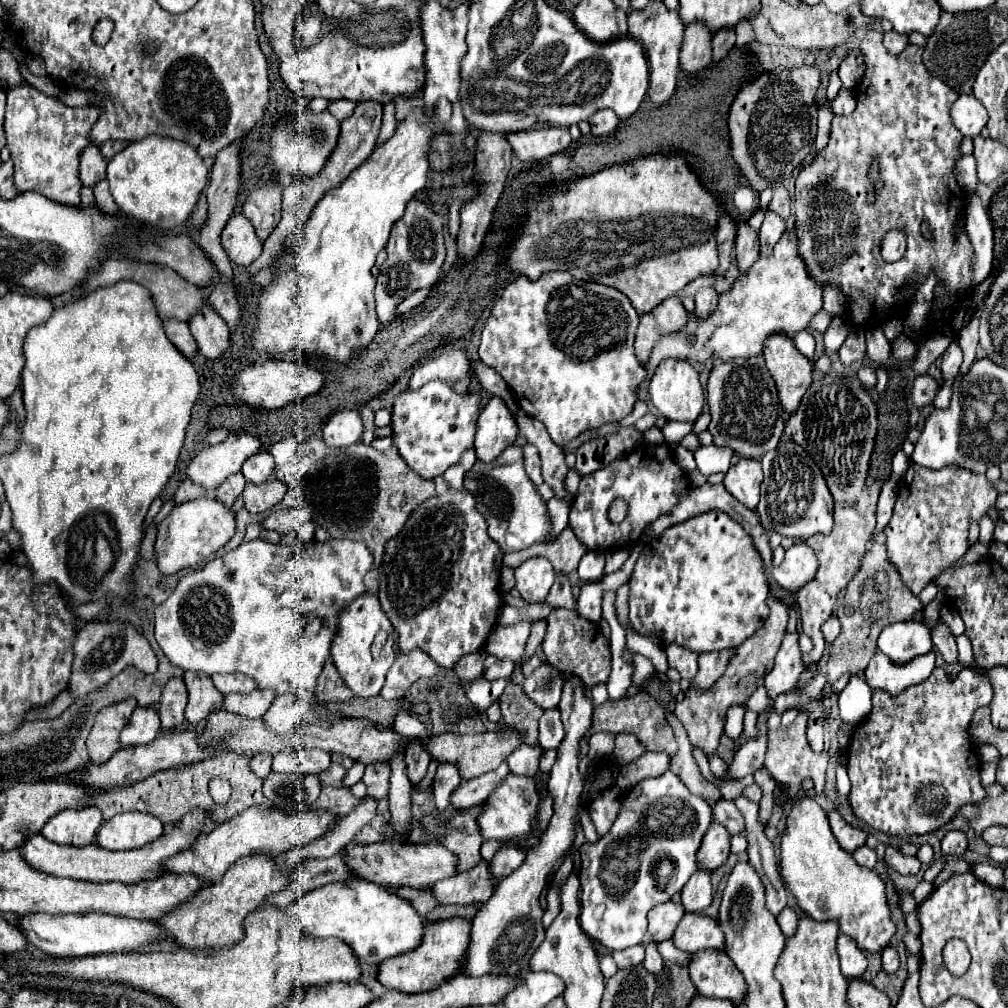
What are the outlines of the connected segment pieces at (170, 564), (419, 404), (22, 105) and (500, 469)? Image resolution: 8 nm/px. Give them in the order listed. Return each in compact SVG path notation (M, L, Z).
M214 497L194 499L176 505L172 513L158 525L156 563L160 573L174 575L180 569L202 565L212 553L222 549L234 537L234 531L236 531L234 511L222 505L220 501L216 501Z
M430 381L418 391L406 391L394 401L392 429L394 445L402 459L424 479L440 477L460 455L474 445L476 417L480 413L480 395L458 395L442 381Z
M32 85L8 89L4 129L8 139L6 147L14 161L14 185L18 193L38 191L60 205L80 207L80 153L92 145L90 131L102 113L104 109L96 105L68 107Z
M510 445L492 463L476 461L474 467L464 475L464 489L476 497L476 509L488 523L488 535L500 545L504 553L520 551L548 539L550 521L546 503L540 499L534 483L524 471L520 445Z

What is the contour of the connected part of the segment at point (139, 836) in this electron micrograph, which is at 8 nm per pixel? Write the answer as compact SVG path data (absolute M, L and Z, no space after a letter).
M130 811L118 813L98 829L96 843L108 851L126 851L148 845L162 835L162 821L154 815Z

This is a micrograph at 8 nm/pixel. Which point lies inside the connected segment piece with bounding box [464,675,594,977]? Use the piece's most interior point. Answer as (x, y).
(513, 911)

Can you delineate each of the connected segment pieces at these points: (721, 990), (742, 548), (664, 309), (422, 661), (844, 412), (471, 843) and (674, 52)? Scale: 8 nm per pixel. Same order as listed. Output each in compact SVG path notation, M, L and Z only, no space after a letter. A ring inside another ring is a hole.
M706 949L694 953L688 971L696 991L704 997L730 999L740 1003L744 1001L744 993L748 993L748 985L742 973L724 951Z
M708 511L684 523L668 527L658 537L658 549L640 553L630 577L630 621L634 629L650 637L660 647L672 643L688 647L696 653L720 653L720 649L738 647L756 633L768 619L768 571L762 557L752 545L752 537L744 533L738 521L732 521L724 511Z
M668 297L662 301L652 313L646 313L640 317L640 325L636 331L634 351L636 359L644 365L650 357L652 345L668 333L678 333L688 323L688 313L682 307L682 301L678 297Z
M412 649L412 653L398 653L394 665L390 667L388 675L386 675L386 683L380 691L382 699L392 701L392 699L402 699L404 693L408 691L408 687L424 677L438 677L440 673L448 673L450 679L454 683L460 683L464 687L462 681L458 681L458 677L452 671L446 671L442 667L438 667L422 649Z
M824 375L820 381L814 381L810 385L810 389L804 393L800 407L796 409L796 413L788 419L784 435L788 439L792 439L794 443L798 443L800 447L804 447L812 459L816 461L816 465L822 469L828 489L834 497L834 531L830 535L814 535L810 539L806 539L806 543L814 549L816 559L818 559L818 571L816 577L812 579L812 583L804 585L798 591L798 607L800 607L800 617L802 617L802 631L812 639L814 649L810 653L806 653L802 657L804 661L804 669L808 669L812 663L818 663L822 653L824 653L824 637L822 637L822 623L834 613L834 603L838 599L838 593L848 585L848 581L854 577L854 573L860 567L860 557L864 555L864 551L870 547L872 543L872 529L876 525L876 501L880 495L880 487L872 487L872 489L864 489L864 481L868 475L868 461L874 449L874 437L876 437L876 405L872 401L872 397L868 395L868 391L862 389L860 381L856 377L850 375Z
M484 803L474 805L474 807L466 809L464 813L452 817L446 825L434 821L432 817L424 819L428 831L438 835L440 843L448 851L458 855L458 873L470 871L482 859L480 847L484 843L484 837L482 837L480 827L478 827L478 815L482 809L484 809ZM436 825L438 825L438 829L436 829Z
M650 1L646 9L632 11L628 15L628 37L636 39L646 51L648 71L650 71L648 97L654 105L664 105L674 95L676 73L678 73L678 49L680 49L682 33L684 33L684 25L678 19L678 13L668 11L662 5L662 1Z

